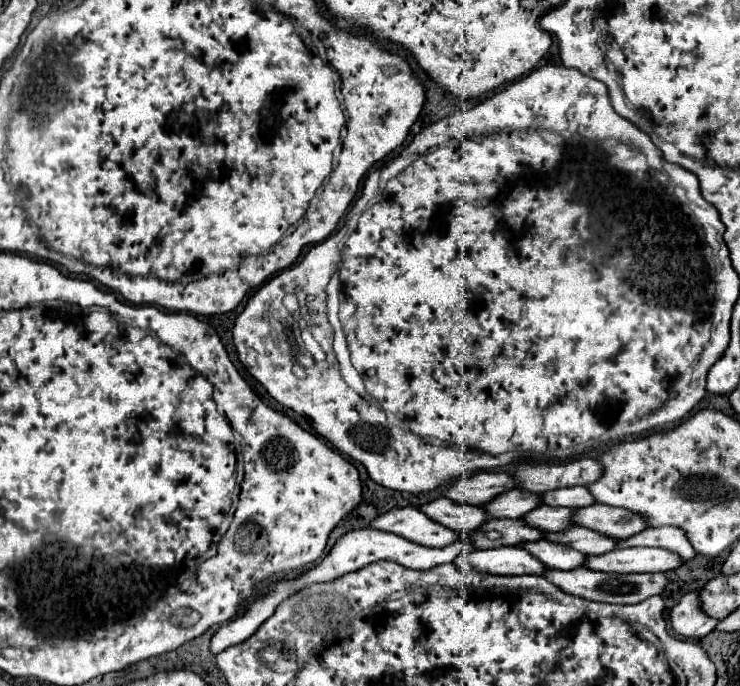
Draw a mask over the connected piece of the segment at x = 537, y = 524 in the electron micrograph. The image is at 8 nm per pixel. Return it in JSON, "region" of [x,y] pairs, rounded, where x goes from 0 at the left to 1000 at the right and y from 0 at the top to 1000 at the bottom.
{"region":[[[727,736],[716,748],[711,748],[705,754],[705,759],[711,759],[711,765],[719,765],[722,771],[754,777],[754,774],[762,774],[762,771],[773,768],[770,751],[773,751],[773,742],[765,742],[765,739]]]}

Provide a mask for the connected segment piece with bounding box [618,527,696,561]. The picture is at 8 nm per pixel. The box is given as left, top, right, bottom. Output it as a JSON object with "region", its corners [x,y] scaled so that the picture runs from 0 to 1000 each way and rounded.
{"region":[[[889,768],[889,771],[870,771],[849,786],[835,789],[835,797],[892,797],[919,809],[922,818],[935,815],[938,797],[927,789],[927,780],[916,768]]]}

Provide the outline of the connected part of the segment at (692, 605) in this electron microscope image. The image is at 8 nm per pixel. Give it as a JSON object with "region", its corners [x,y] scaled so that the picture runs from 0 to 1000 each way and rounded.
{"region":[[[927,864],[927,870],[922,870],[914,885],[908,885],[905,908],[916,926],[927,931],[946,931],[965,920],[970,905],[949,894],[949,885],[943,882],[943,864]]]}

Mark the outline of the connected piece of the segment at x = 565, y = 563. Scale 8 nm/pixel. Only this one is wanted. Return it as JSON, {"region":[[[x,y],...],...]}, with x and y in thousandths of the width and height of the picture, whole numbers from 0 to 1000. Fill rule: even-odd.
{"region":[[[738,786],[732,789],[716,789],[711,794],[703,794],[705,800],[711,800],[714,806],[719,806],[727,818],[732,818],[738,827],[743,829],[778,829],[786,827],[792,818],[789,806],[781,806],[765,794],[754,794],[754,792],[743,792]]]}

